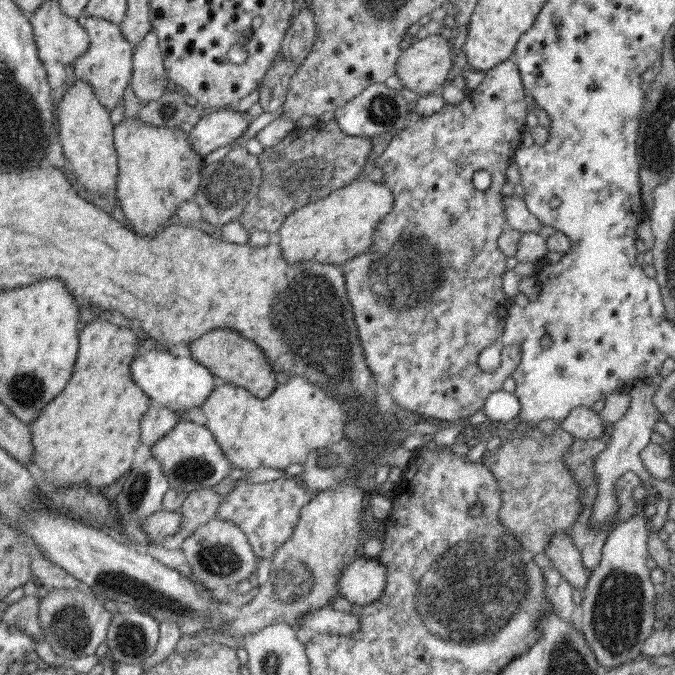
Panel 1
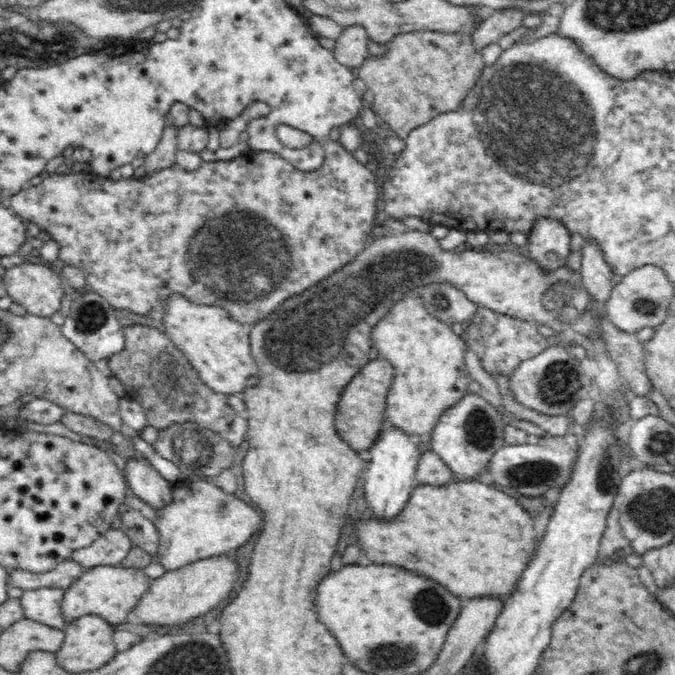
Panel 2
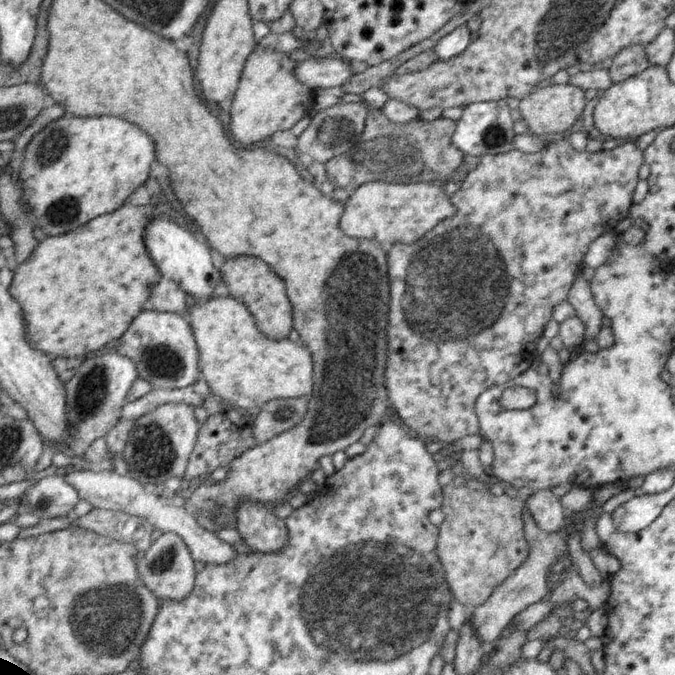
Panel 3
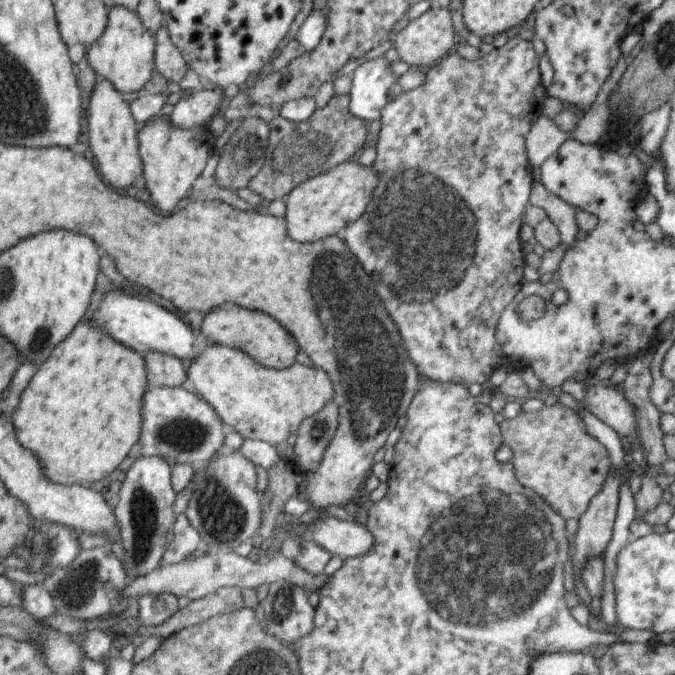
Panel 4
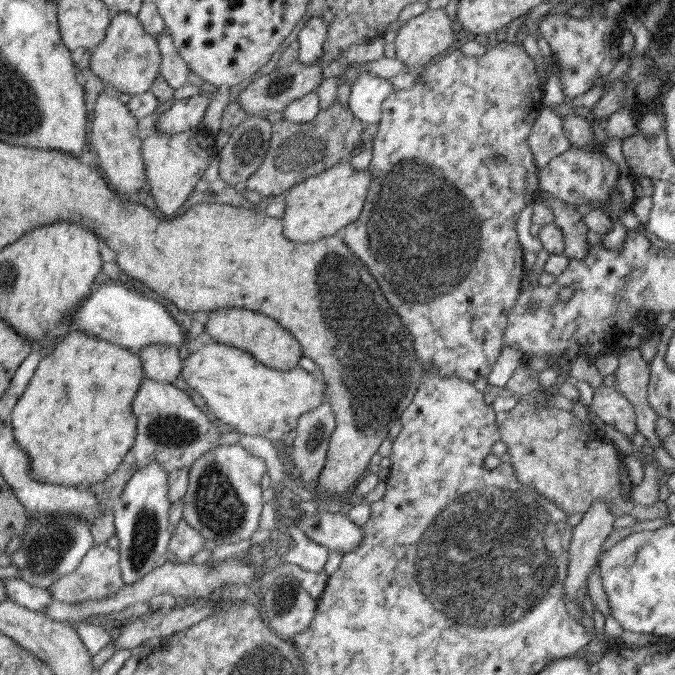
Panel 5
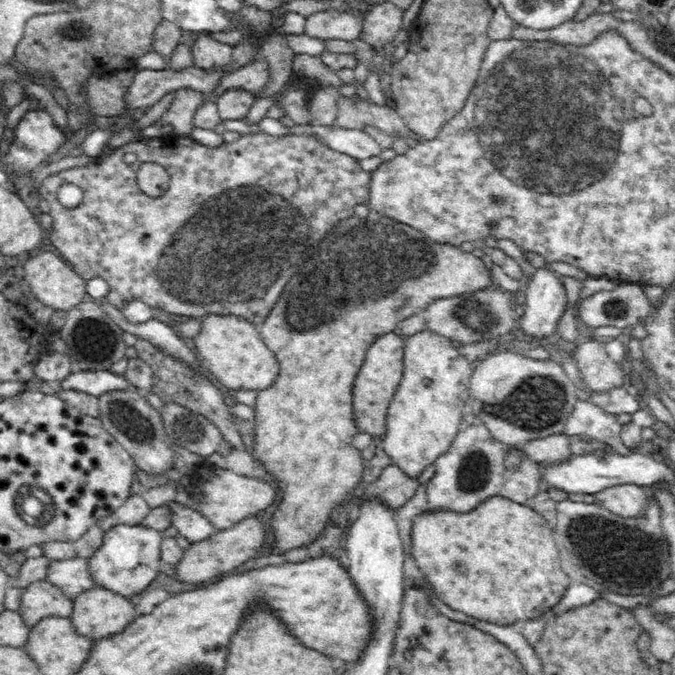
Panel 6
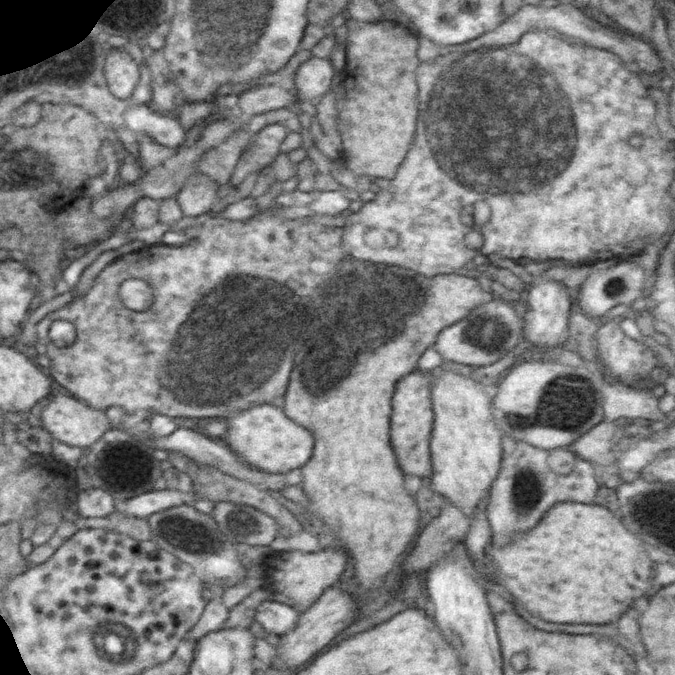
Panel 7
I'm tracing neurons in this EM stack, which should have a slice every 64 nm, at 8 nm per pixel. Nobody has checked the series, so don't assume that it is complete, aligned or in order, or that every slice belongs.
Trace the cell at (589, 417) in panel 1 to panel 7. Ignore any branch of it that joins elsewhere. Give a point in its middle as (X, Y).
(313, 79)

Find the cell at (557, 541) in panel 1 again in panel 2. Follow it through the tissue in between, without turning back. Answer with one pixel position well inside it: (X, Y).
(491, 30)

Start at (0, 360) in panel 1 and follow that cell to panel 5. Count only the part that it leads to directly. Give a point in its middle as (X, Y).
(38, 285)

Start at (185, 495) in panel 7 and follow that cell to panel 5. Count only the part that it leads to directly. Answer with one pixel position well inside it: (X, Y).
(313, 38)

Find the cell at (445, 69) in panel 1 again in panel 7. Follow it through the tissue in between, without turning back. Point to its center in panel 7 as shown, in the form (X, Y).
(66, 418)

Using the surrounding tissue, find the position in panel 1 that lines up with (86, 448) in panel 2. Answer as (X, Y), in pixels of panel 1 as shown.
(254, 80)

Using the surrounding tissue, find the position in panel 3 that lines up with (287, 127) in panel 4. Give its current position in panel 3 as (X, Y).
(385, 126)

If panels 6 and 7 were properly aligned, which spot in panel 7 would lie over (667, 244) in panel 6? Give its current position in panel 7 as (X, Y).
(649, 211)

